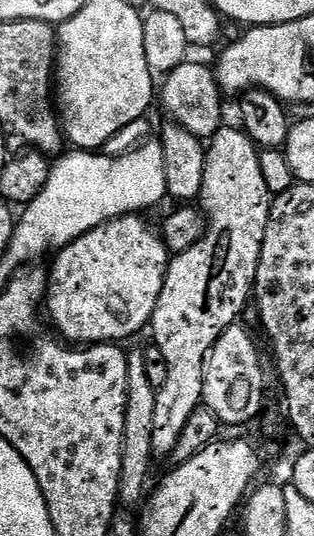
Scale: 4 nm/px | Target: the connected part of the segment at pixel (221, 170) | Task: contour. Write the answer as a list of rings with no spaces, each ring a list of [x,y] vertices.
[[[222,126],[208,140],[200,196],[200,210],[206,217],[206,231],[202,239],[192,245],[192,249],[169,260],[166,280],[148,324],[149,330],[154,330],[153,346],[158,347],[160,353],[164,353],[164,361],[168,361],[168,381],[157,388],[156,414],[152,420],[152,449],[158,457],[170,456],[172,449],[176,449],[176,441],[180,441],[180,433],[184,433],[184,425],[188,425],[195,409],[203,406],[206,359],[224,329],[235,326],[239,322],[238,314],[245,309],[246,302],[251,302],[256,269],[260,265],[272,196],[268,185],[264,185],[264,173],[260,173],[259,148],[246,136],[245,131],[234,127]]]

